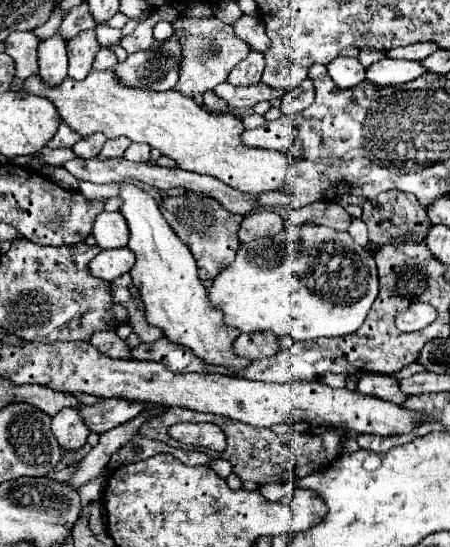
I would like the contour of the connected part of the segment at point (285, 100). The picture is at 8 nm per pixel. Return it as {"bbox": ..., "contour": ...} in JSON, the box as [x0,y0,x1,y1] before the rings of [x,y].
{"bbox":[280,79,314,115],"contour":[[[304,79],[296,89],[292,89],[290,93],[286,93],[281,99],[280,109],[282,113],[286,115],[292,115],[292,113],[300,113],[302,109],[310,107],[312,101],[314,101],[314,83],[312,79]]]}

